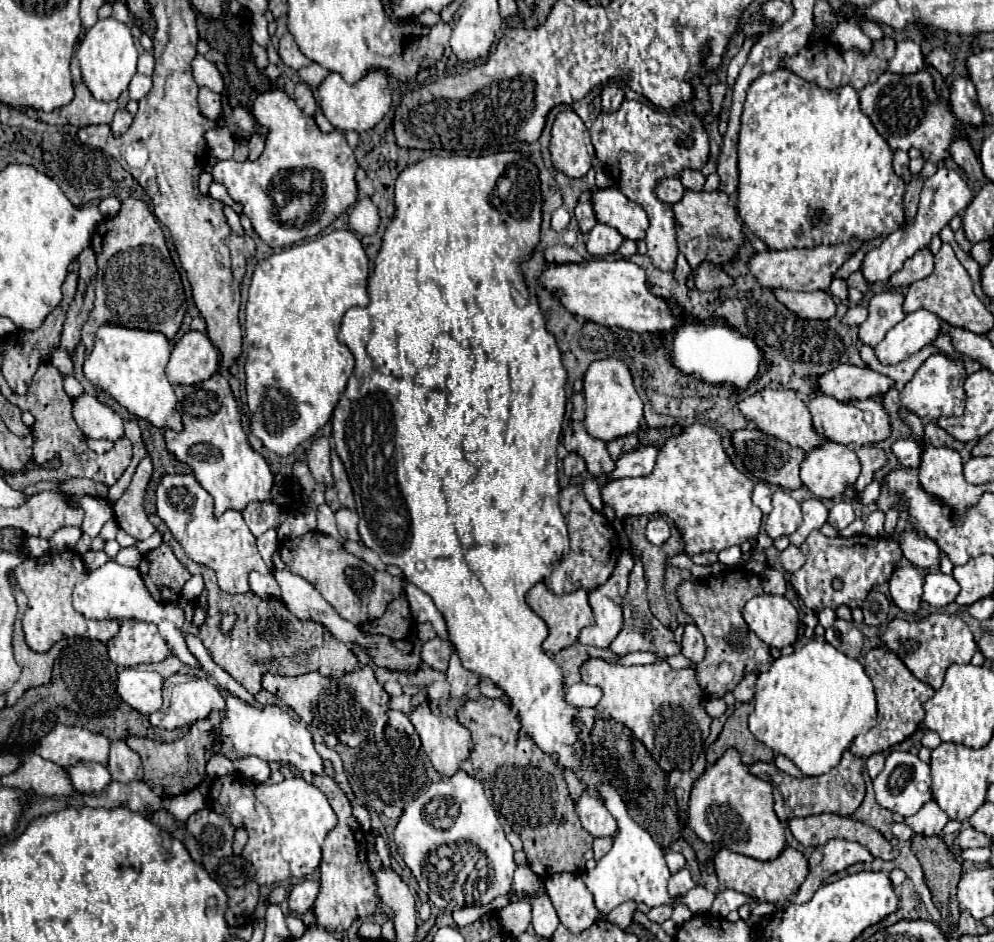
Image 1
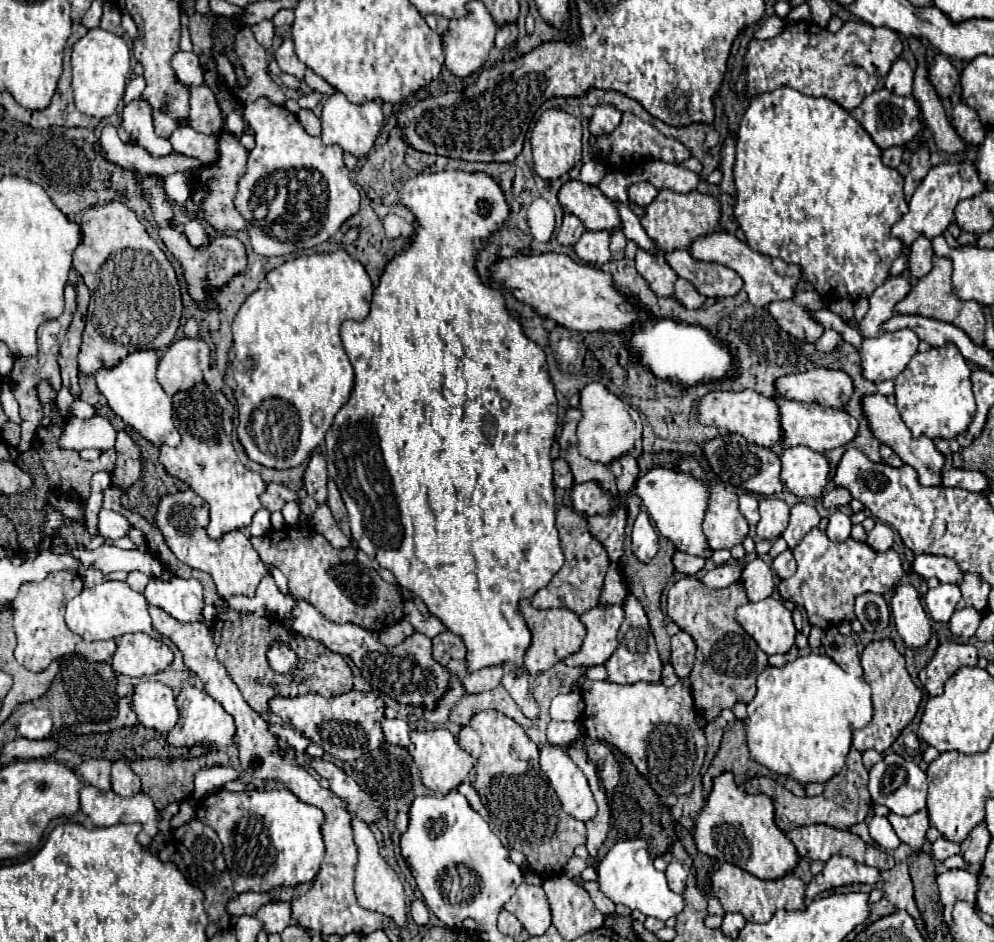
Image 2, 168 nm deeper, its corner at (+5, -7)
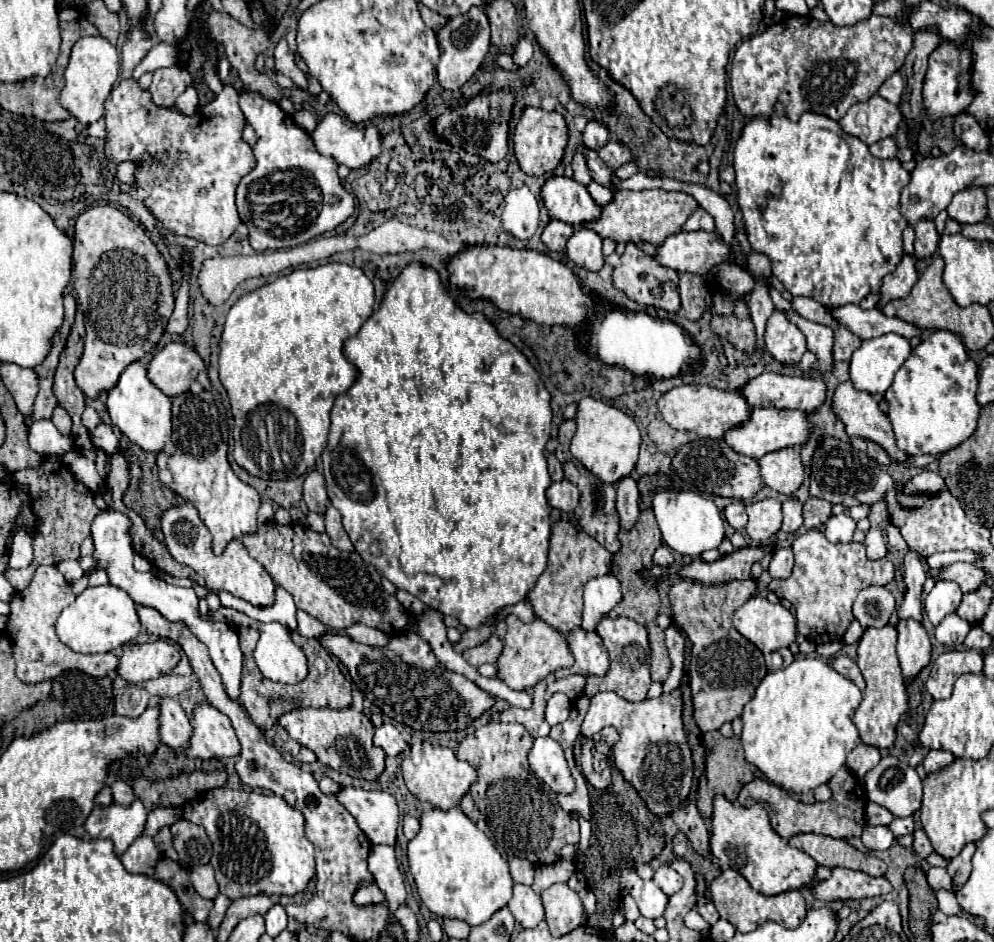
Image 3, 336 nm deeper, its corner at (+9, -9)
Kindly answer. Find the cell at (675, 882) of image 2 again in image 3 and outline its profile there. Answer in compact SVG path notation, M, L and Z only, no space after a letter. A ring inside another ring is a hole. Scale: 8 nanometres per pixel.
M662 865L656 869L654 873L654 883L666 893L666 895L672 895L676 891L682 889L682 877L668 865Z

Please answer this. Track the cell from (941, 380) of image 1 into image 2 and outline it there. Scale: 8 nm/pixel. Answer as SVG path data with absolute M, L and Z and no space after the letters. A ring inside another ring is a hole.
M954 343L932 347L930 351L916 353L910 359L908 367L894 379L894 395L896 407L902 415L902 421L912 431L912 437L926 435L930 439L954 439L968 429L976 413L970 375L972 369Z

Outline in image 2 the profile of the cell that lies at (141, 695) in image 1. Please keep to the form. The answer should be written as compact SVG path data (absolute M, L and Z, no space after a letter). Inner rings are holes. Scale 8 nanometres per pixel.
M160 681L136 685L132 691L132 709L144 727L158 729L164 735L178 723L180 717L172 689Z

